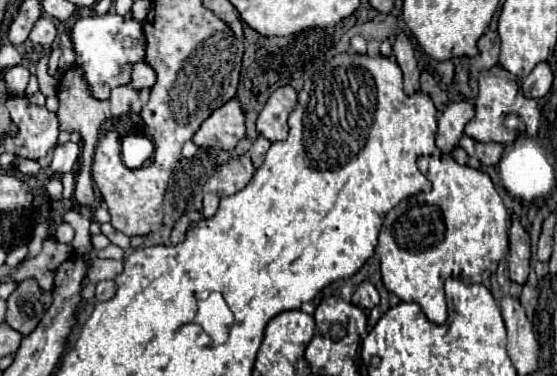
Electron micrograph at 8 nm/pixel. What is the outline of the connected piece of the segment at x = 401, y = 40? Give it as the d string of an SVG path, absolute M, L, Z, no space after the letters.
M399 33L395 37L395 43L393 43L393 55L403 71L403 77L405 77L405 93L411 95L411 93L417 93L419 91L419 75L421 71L417 69L417 61L415 61L415 53L413 53L413 45L409 41L409 37L405 33Z

